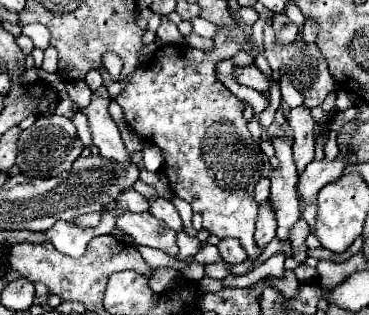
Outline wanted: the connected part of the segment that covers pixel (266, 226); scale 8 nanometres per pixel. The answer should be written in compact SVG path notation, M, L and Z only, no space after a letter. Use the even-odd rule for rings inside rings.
M262 203L258 213L258 223L256 223L256 233L254 233L254 241L258 249L264 251L264 247L274 239L274 235L276 235L276 219L272 207L270 203Z

